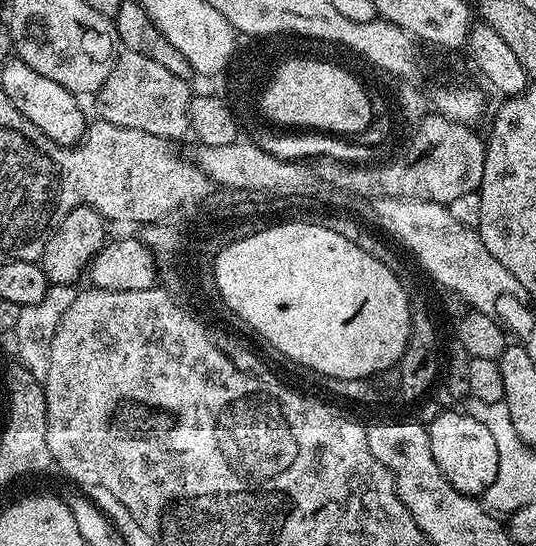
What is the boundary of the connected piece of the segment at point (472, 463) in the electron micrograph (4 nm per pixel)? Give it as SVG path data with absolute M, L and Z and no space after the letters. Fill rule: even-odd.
M447 410L429 422L427 435L433 448L433 460L437 460L437 468L441 468L445 480L449 480L453 488L463 494L482 496L497 476L497 444L493 432L489 432L485 424L477 424L473 416L456 410Z

